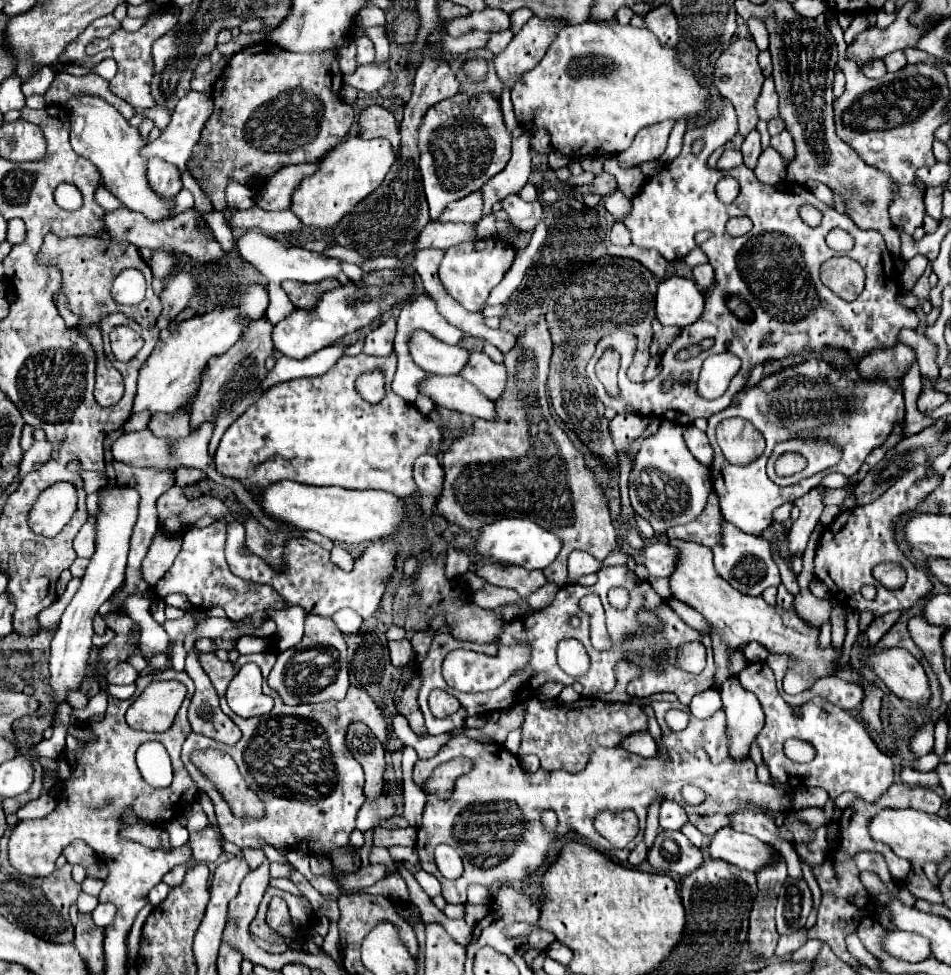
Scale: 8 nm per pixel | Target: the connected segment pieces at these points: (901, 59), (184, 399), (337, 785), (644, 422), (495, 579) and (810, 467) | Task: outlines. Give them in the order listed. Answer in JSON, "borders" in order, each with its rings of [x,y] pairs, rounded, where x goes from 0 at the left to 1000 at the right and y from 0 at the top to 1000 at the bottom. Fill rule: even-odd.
{"borders":[[[[941,52],[941,54],[935,54],[928,65],[933,67],[935,73],[943,73],[943,71],[950,71],[954,67],[954,61],[952,61],[952,54],[950,52]]],[[[264,292],[253,303],[253,313],[249,317],[226,317],[222,321],[190,329],[186,339],[171,337],[163,358],[159,360],[159,364],[146,378],[140,424],[148,424],[148,422],[157,422],[159,426],[184,424],[184,422],[201,415],[201,411],[213,391],[213,383],[220,374],[220,368],[234,364],[253,346],[260,331],[258,329],[249,331],[249,325],[256,323],[262,329],[270,329],[279,323],[281,313],[283,313],[283,303],[281,303],[279,294]]],[[[211,670],[209,678],[230,711],[234,731],[239,731],[245,742],[256,750],[253,760],[245,766],[207,754],[207,756],[197,756],[190,768],[190,781],[197,793],[207,803],[207,807],[216,811],[224,822],[232,856],[237,858],[237,863],[243,863],[253,871],[274,871],[277,867],[285,867],[291,873],[298,873],[298,871],[327,869],[327,865],[338,867],[340,873],[335,873],[335,877],[342,877],[348,883],[350,889],[348,899],[354,908],[359,908],[359,897],[375,895],[377,889],[371,883],[373,879],[371,873],[361,875],[354,871],[371,869],[367,856],[375,850],[373,848],[375,832],[384,822],[382,789],[363,766],[363,752],[369,739],[382,739],[388,744],[392,754],[405,762],[409,756],[409,742],[403,735],[401,725],[382,707],[369,703],[361,719],[346,719],[333,723],[304,725],[291,715],[291,711],[287,711],[285,715],[289,717],[289,725],[285,727],[285,731],[270,737],[253,737],[245,729],[241,729],[241,723],[237,721],[237,707],[243,694],[247,692],[249,686],[247,680],[234,680],[226,674],[226,670]],[[220,766],[234,768],[237,772],[245,774],[253,795],[258,797],[264,809],[268,809],[270,813],[287,813],[287,815],[272,815],[281,830],[279,840],[262,842],[247,838],[239,828],[239,824],[234,822],[234,817],[226,811],[226,807],[199,781],[199,774],[203,770],[211,770]]],[[[666,424],[647,426],[647,430],[642,432],[642,448],[647,452],[649,463],[672,450],[685,434],[695,434],[695,432],[691,428],[672,428]]],[[[510,577],[499,584],[499,590],[510,594],[516,600],[542,604],[550,614],[554,614],[560,606],[575,598],[571,586],[554,586],[542,579],[525,579],[525,577]]],[[[832,448],[828,452],[819,452],[811,465],[807,477],[805,484],[815,495],[815,497],[834,497],[846,489],[853,489],[861,483],[870,483],[872,479],[882,475],[882,458],[876,458],[870,454],[868,448]],[[825,463],[838,463],[849,471],[849,479],[832,489],[819,489],[815,484],[815,475],[819,467],[823,467]]]]}

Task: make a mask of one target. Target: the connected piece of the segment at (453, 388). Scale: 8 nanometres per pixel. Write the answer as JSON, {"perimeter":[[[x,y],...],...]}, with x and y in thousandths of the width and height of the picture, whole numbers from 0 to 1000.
{"perimeter":[[[449,385],[441,393],[441,401],[447,401],[462,417],[470,417],[502,430],[521,432],[521,415],[514,411],[499,395],[491,393],[487,387],[462,387]]]}

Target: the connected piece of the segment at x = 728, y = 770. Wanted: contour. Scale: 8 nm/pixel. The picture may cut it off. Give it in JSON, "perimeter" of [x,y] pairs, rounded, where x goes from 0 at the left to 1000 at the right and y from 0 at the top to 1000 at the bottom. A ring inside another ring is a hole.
{"perimeter":[[[691,719],[685,721],[685,725],[697,752],[695,764],[691,766],[691,774],[685,778],[661,774],[653,766],[628,766],[624,768],[619,783],[611,793],[573,789],[556,793],[548,787],[546,778],[529,764],[508,762],[483,754],[476,756],[460,776],[438,781],[434,789],[434,801],[438,805],[445,805],[460,785],[474,781],[483,774],[499,781],[499,787],[491,795],[485,795],[481,799],[476,817],[472,822],[464,822],[457,815],[449,815],[444,844],[438,850],[436,871],[441,877],[441,887],[445,893],[455,895],[464,904],[466,922],[470,926],[489,926],[491,910],[495,906],[506,906],[510,910],[544,906],[550,904],[554,897],[563,895],[573,885],[573,875],[581,865],[581,854],[575,854],[569,844],[569,834],[575,830],[584,832],[586,836],[586,858],[592,858],[598,852],[607,852],[611,858],[615,858],[617,865],[653,885],[657,885],[666,869],[676,863],[680,828],[691,817],[701,817],[718,826],[725,834],[727,846],[731,846],[739,856],[746,858],[750,858],[760,848],[769,848],[767,838],[785,828],[788,824],[794,824],[794,828],[807,832],[813,840],[817,840],[819,834],[825,836],[825,832],[834,830],[834,807],[817,809],[813,805],[802,805],[794,795],[794,783],[788,774],[781,776],[781,781],[773,781],[769,776],[764,768],[764,742],[760,727],[756,727],[746,737],[725,735],[725,744],[718,750],[708,752],[699,742],[699,731],[703,727],[722,729],[722,723],[714,719]],[[722,803],[741,807],[743,819],[739,826],[729,828],[718,822],[716,807]],[[651,828],[664,830],[672,838],[672,856],[657,871],[642,873],[642,867],[636,863],[636,858],[626,852],[624,842],[632,832],[651,832]],[[464,865],[474,867],[489,885],[489,895],[481,904],[468,902],[455,885],[455,873]]]}

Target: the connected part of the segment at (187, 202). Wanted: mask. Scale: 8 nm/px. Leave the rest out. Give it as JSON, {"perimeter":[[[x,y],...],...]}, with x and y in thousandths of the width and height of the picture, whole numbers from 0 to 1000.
{"perimeter":[[[191,193],[189,197],[184,201],[184,214],[181,217],[182,221],[186,221],[204,211],[204,202],[199,195]]]}

